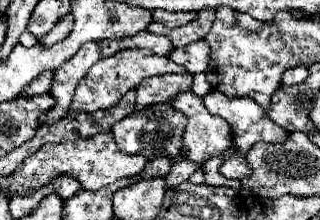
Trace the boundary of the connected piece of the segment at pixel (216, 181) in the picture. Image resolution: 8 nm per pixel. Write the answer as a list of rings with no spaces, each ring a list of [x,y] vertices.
[[[231,148],[224,151],[222,154],[211,158],[203,165],[205,183],[212,186],[228,186],[233,188],[239,195],[244,198],[249,197],[249,193],[240,189],[240,183],[237,180],[227,180],[219,172],[219,167],[227,158],[232,157],[236,153],[236,149]]]

